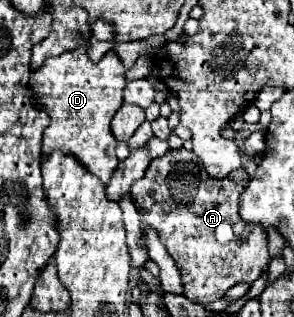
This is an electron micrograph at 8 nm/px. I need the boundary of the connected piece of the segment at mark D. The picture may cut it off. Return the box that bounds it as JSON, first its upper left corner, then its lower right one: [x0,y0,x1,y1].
[31,36,127,184]

